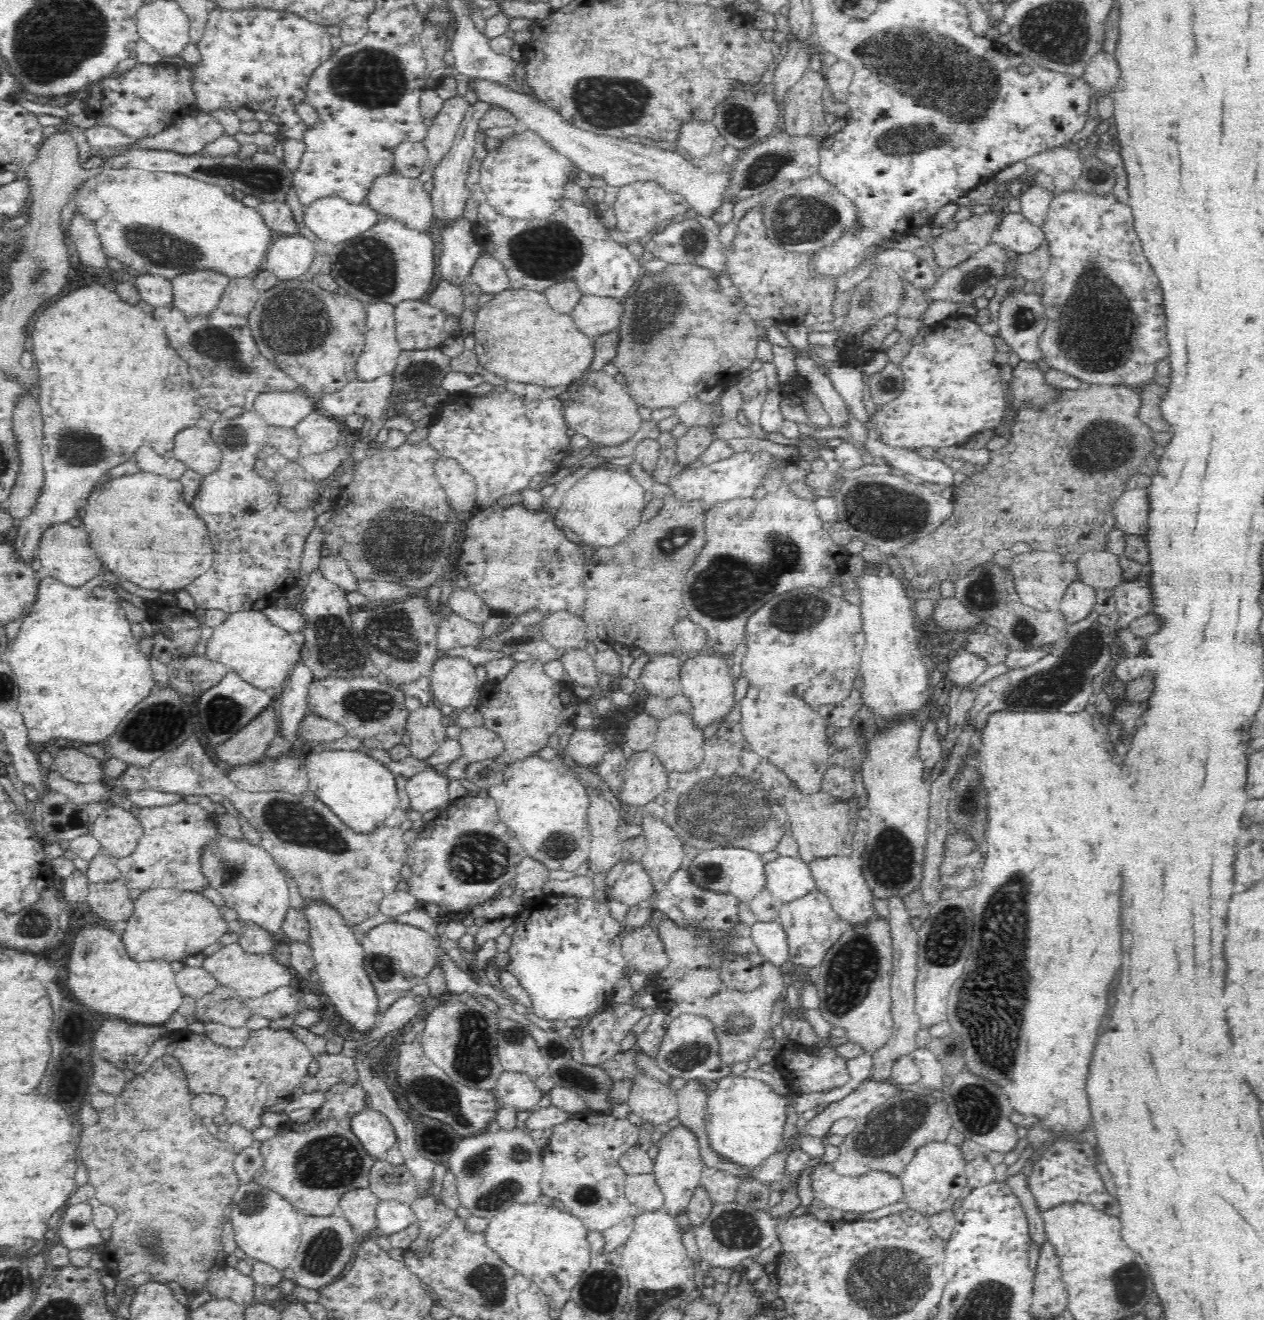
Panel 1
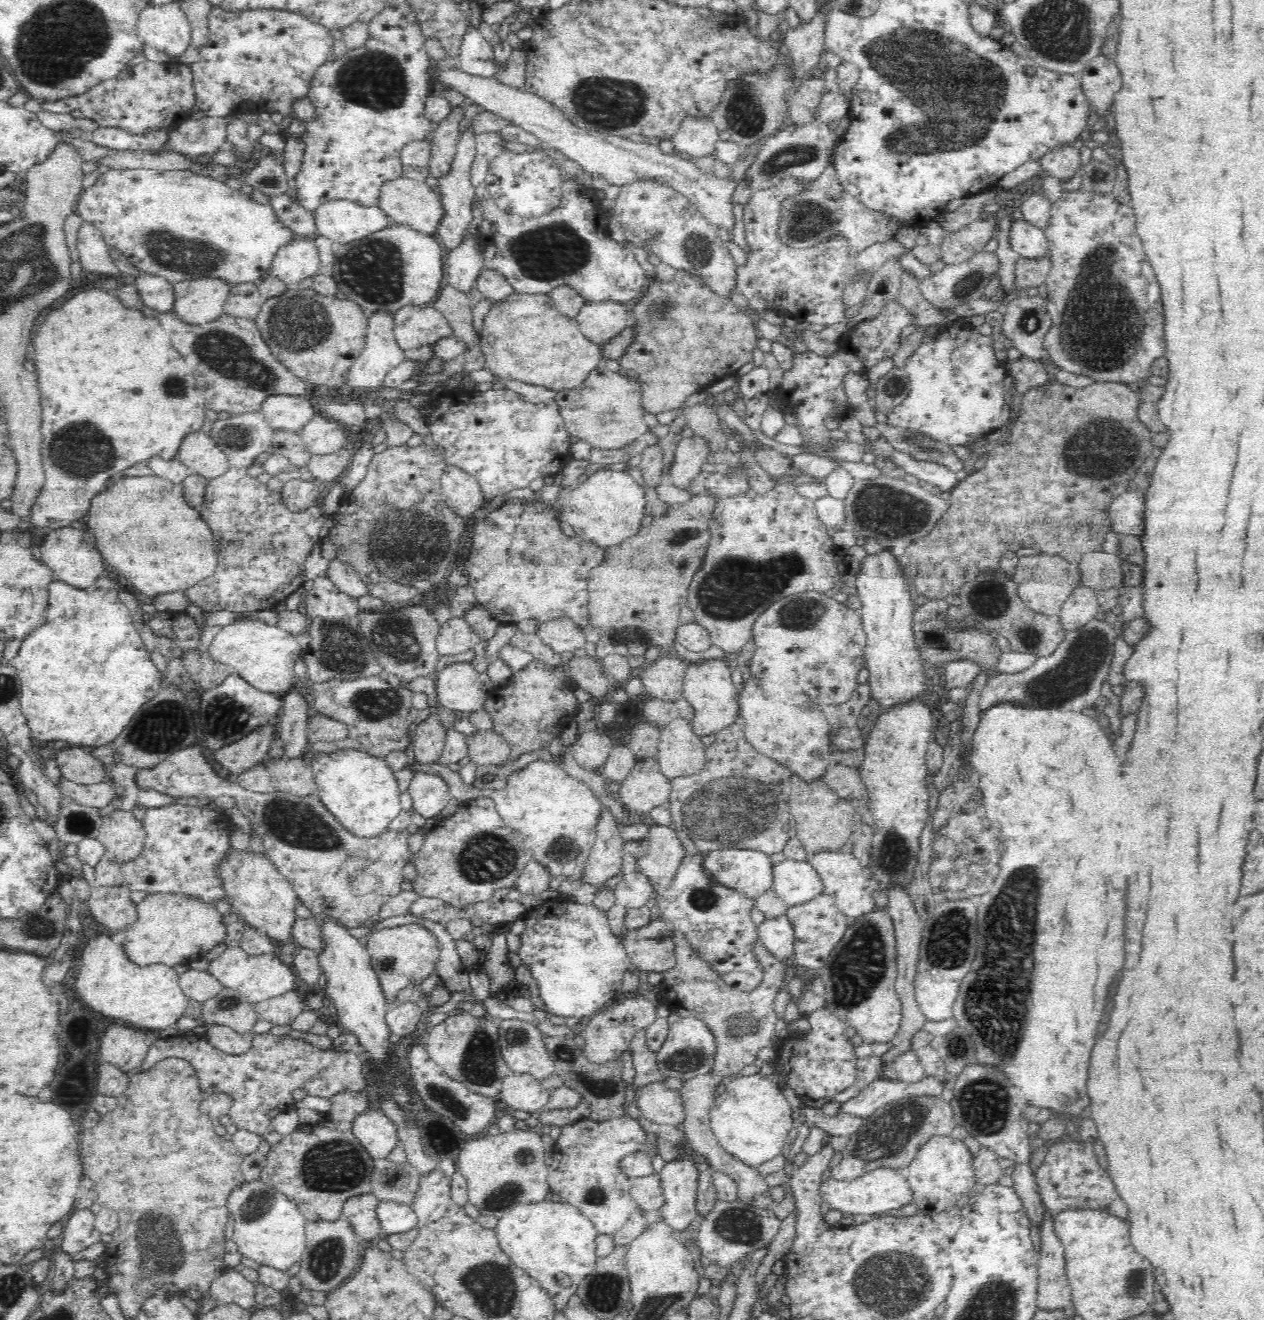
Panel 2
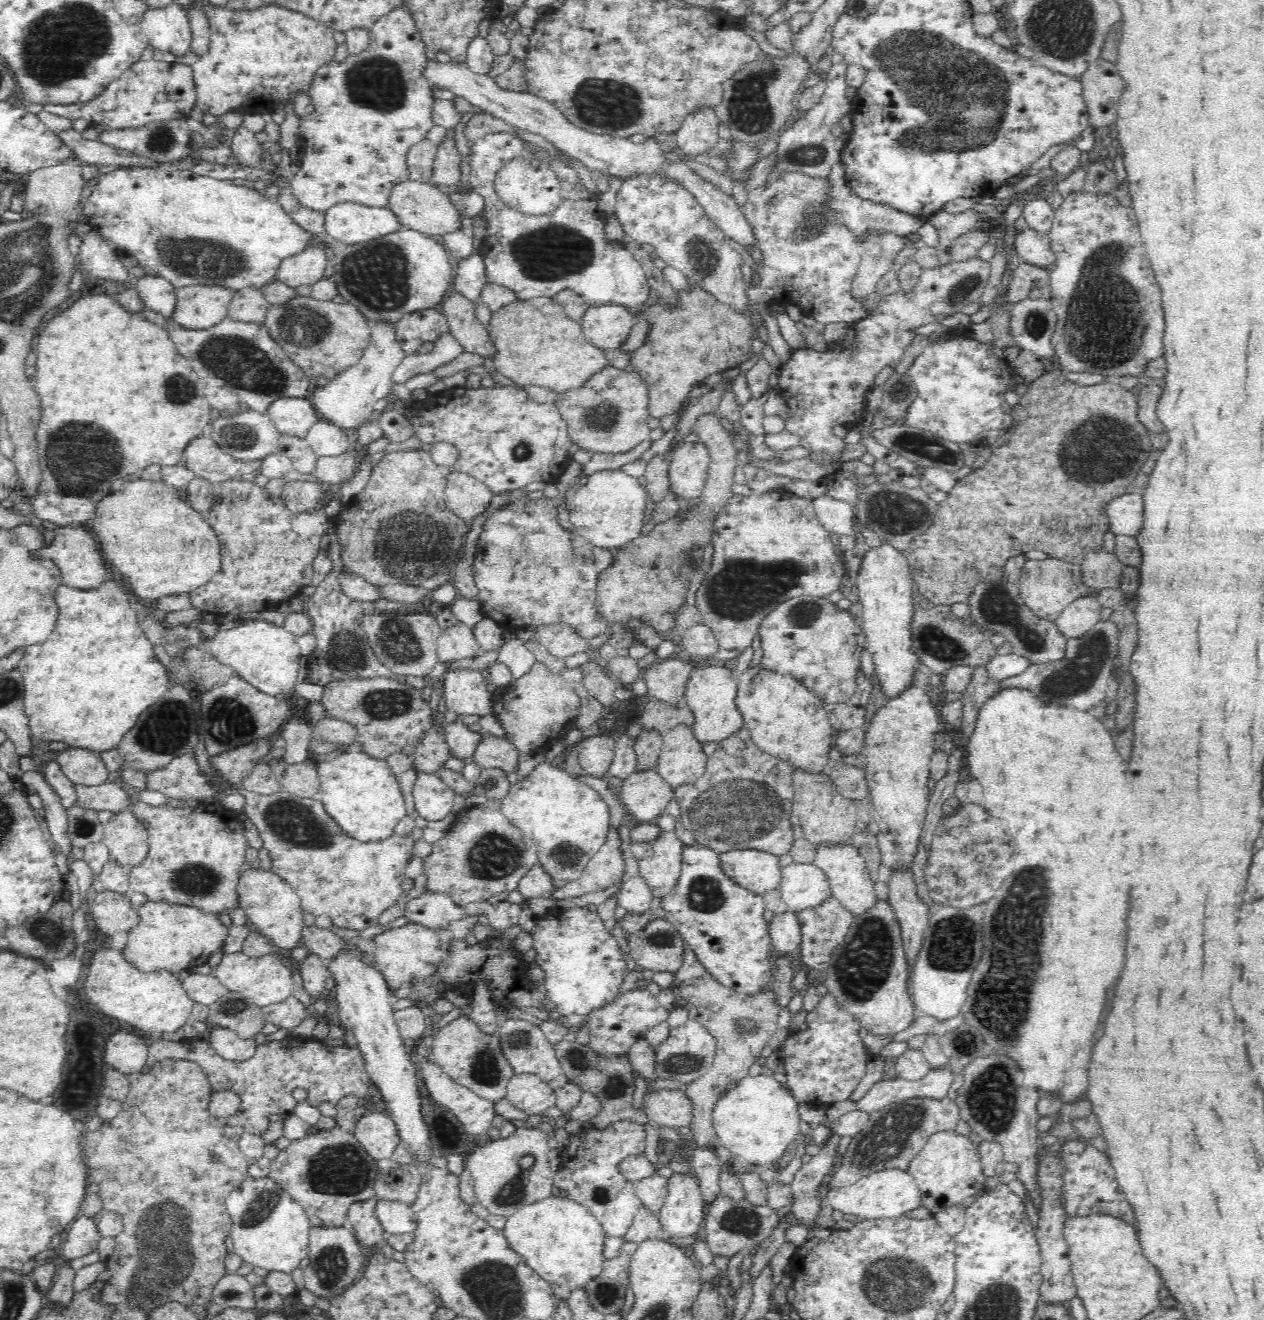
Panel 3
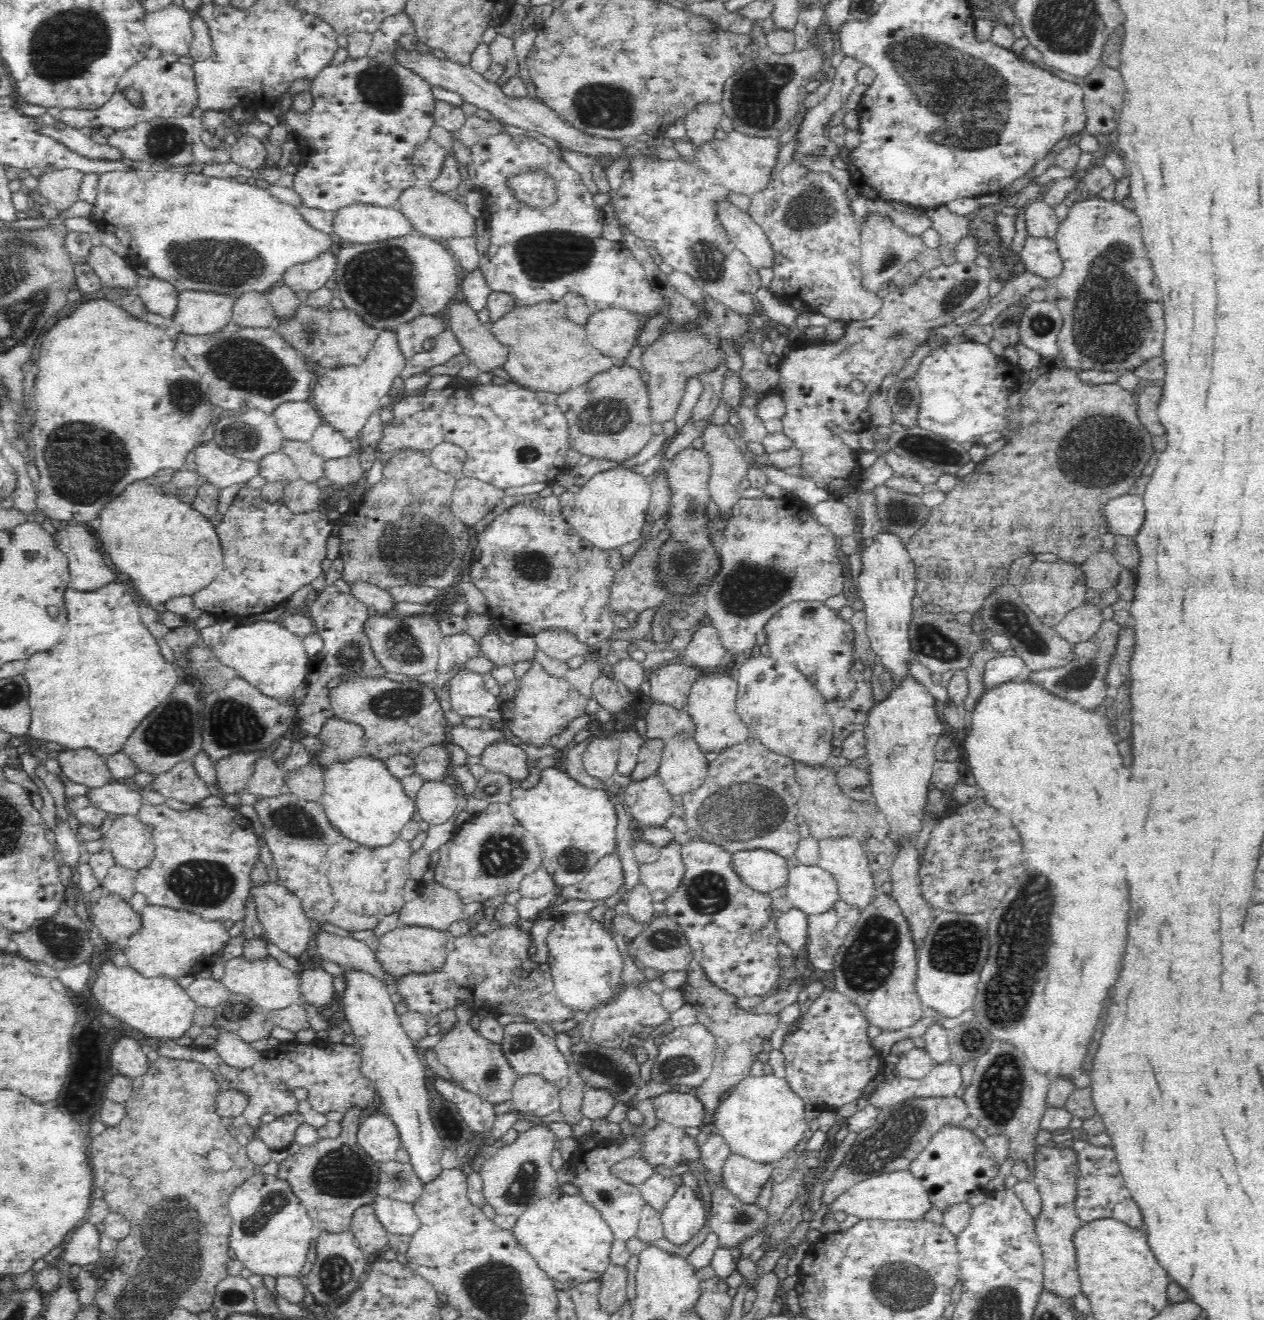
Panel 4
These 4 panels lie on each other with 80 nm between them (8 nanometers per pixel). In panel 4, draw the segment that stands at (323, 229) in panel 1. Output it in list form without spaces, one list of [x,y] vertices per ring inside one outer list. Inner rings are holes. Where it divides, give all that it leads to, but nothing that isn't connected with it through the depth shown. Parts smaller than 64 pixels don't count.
[[[350,204],[336,210],[331,221],[335,239],[352,245],[392,240],[412,232],[406,217],[392,207]]]

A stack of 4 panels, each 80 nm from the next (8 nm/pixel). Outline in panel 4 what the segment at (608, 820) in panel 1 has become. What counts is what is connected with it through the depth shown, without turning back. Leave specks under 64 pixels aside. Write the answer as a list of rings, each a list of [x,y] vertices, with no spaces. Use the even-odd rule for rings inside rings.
[[[610,851],[587,869],[582,880],[558,888],[557,896],[566,900],[606,900],[623,885],[622,861],[617,851]]]

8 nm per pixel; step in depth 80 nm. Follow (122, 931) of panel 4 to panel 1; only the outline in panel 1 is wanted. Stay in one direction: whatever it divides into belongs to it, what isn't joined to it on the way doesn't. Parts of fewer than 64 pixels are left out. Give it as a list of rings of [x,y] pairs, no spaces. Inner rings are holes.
[[[122,876],[111,881],[89,883],[86,901],[98,917],[116,923],[126,921],[133,911],[133,900]]]

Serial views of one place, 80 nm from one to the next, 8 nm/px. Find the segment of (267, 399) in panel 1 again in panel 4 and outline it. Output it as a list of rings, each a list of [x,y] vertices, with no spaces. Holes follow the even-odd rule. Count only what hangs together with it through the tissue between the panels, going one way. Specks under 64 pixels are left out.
[[[284,401],[271,412],[286,440],[309,441],[314,429],[324,420],[312,401]]]

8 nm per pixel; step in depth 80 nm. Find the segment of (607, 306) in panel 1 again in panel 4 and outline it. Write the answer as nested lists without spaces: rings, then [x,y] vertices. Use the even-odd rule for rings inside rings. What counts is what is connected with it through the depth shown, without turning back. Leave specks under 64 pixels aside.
[[[618,307],[592,311],[584,324],[589,343],[619,363],[636,346],[642,326],[643,319],[638,314]]]

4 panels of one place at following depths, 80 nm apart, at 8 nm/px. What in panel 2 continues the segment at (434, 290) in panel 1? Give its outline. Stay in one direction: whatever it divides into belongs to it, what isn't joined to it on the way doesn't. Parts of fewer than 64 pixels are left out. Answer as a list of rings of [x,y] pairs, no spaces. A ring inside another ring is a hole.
[[[445,282],[439,288],[439,293],[432,305],[448,320],[454,336],[464,341],[468,344],[468,348],[475,351],[480,340],[478,332],[473,327],[470,303],[466,293]]]

